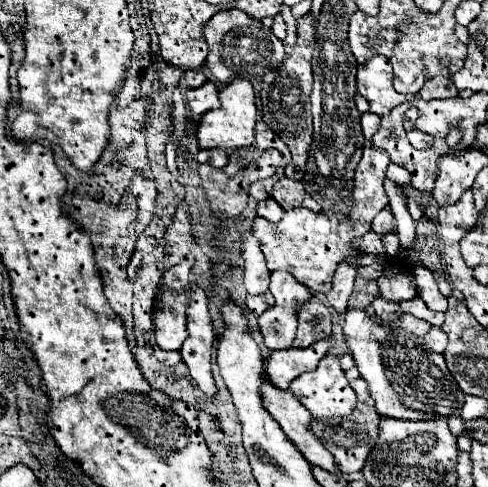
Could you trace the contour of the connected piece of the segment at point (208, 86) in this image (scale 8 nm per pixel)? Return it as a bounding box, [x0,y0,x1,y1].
[187,81,219,123]

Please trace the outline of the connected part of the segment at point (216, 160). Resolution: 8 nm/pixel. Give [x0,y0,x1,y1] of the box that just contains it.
[197,149,227,169]

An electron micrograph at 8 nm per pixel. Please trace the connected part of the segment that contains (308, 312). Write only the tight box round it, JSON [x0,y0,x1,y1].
[293,297,331,349]

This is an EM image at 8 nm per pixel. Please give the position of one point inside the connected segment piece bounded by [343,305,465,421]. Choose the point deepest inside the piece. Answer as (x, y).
(406, 380)

